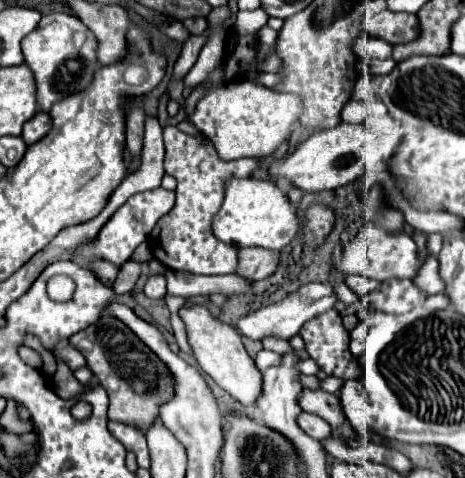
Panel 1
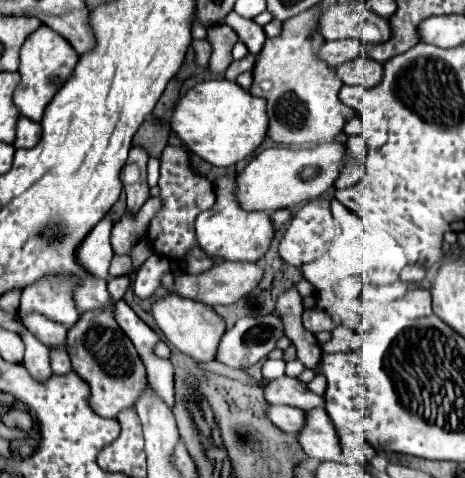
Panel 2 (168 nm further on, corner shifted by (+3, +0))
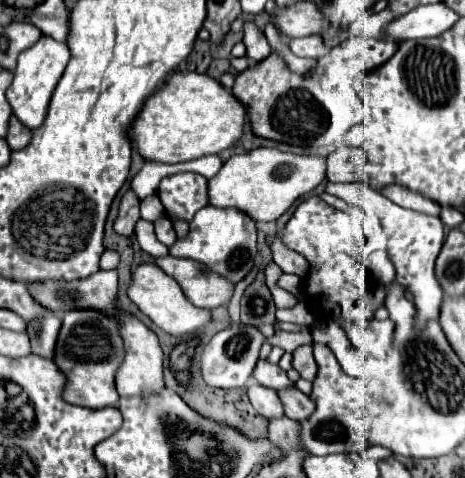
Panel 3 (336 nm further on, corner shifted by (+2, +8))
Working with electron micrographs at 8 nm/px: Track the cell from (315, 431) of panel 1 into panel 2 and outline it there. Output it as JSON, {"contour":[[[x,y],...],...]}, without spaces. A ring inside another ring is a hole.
{"contour":[[[267,404],[265,418],[287,434],[297,434],[299,428],[303,428],[303,420],[305,420],[303,410],[291,406],[279,406],[279,404]]]}

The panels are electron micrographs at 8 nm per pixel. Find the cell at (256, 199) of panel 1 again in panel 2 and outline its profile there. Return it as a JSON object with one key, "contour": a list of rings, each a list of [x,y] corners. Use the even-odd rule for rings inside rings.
{"contour":[[[233,174],[219,176],[215,180],[217,202],[211,210],[205,210],[195,220],[195,234],[201,250],[211,258],[221,258],[225,262],[257,262],[271,246],[273,224],[267,212],[245,212],[235,200],[235,180]]]}

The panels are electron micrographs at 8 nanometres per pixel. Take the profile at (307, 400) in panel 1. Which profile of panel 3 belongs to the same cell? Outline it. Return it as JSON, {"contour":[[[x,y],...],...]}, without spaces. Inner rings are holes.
{"contour":[[[260,360],[254,368],[254,380],[266,388],[272,388],[272,390],[284,390],[284,388],[292,388],[294,382],[286,376],[286,372],[276,366],[276,364],[270,364],[268,360]]]}

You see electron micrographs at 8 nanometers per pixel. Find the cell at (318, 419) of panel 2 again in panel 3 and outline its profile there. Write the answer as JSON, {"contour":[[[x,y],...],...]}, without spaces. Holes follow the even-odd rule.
{"contour":[[[288,388],[284,392],[278,392],[280,398],[282,398],[282,404],[284,404],[284,412],[290,420],[296,420],[296,422],[304,422],[308,416],[312,416],[312,412],[316,410],[316,404],[314,400],[300,392],[298,388]]]}

